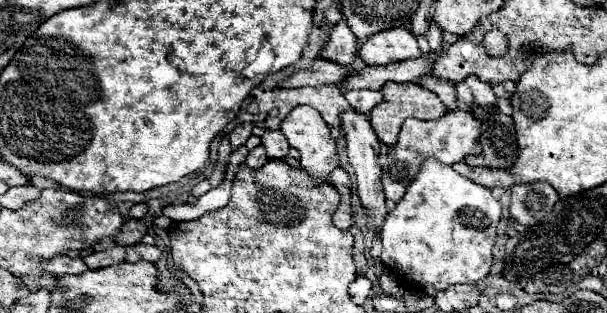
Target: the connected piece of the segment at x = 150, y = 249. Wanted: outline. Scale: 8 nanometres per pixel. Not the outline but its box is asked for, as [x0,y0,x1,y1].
[126,243,162,263]

